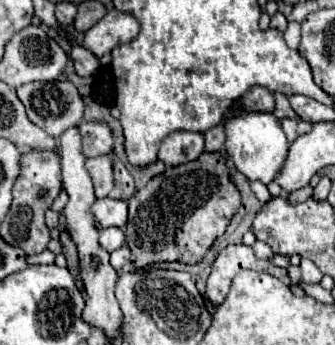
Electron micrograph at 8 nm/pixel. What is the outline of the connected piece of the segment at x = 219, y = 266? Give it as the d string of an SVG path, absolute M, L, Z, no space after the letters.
M232 244L232 246L226 246L216 256L216 262L212 266L212 272L210 272L210 278L208 278L208 284L206 284L206 296L210 298L210 302L214 306L224 302L234 276L244 268L268 272L268 274L280 278L284 284L290 284L290 276L286 272L286 268L278 268L278 266L272 266L272 262L256 258L252 246Z

